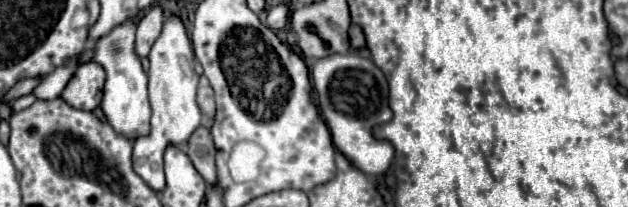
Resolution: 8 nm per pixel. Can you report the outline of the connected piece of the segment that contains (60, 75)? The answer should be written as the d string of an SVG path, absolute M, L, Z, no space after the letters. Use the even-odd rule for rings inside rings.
M72 59L72 63L66 63L64 67L58 67L56 71L52 71L50 75L46 75L40 85L34 89L34 95L38 99L56 99L60 97L60 93L64 91L68 79L74 75L76 71L76 59Z

